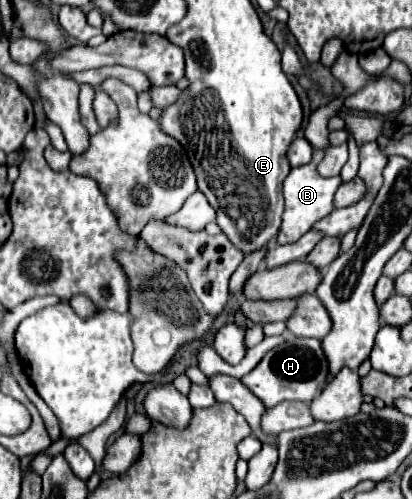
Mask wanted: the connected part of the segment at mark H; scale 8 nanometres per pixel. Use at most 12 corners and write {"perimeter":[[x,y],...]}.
{"perimeter":[[290,336],[242,378],[272,408],[326,384],[320,340]]}

